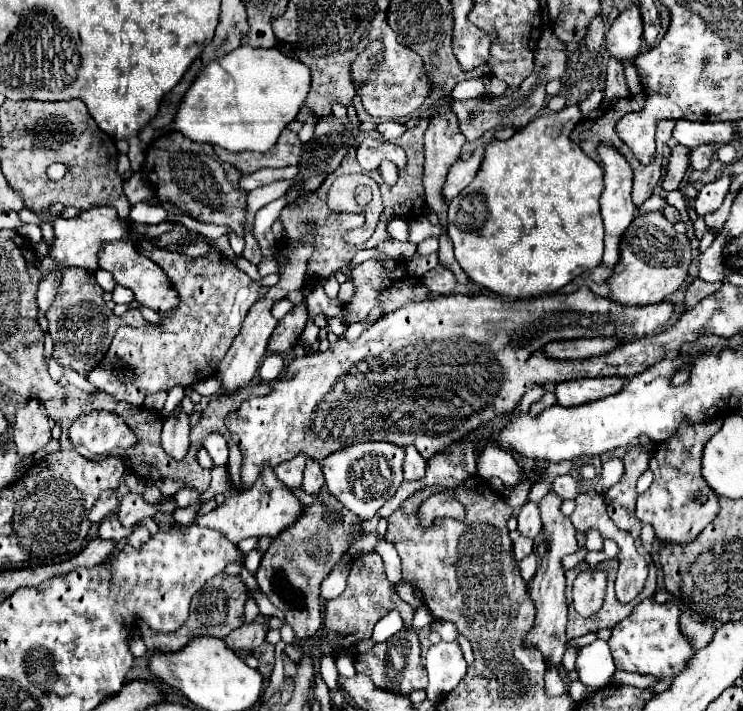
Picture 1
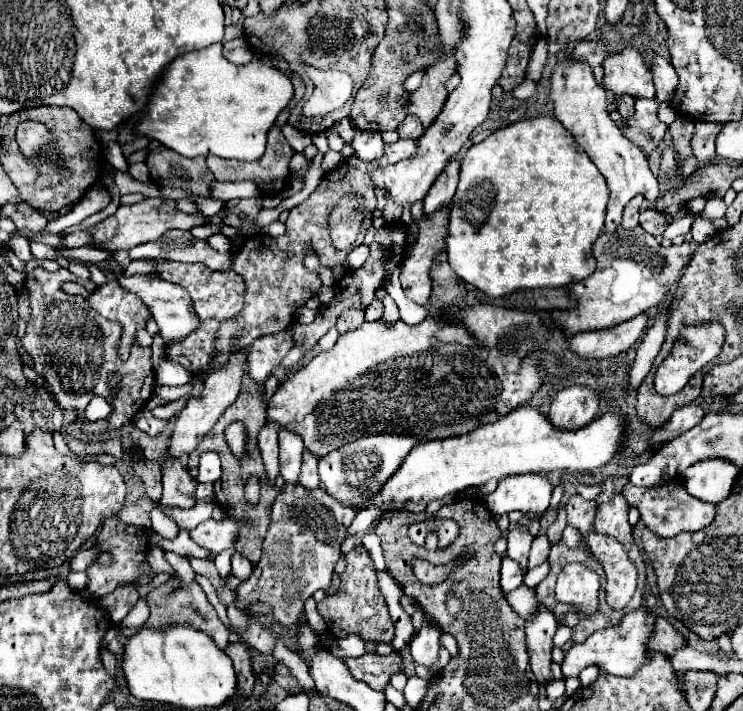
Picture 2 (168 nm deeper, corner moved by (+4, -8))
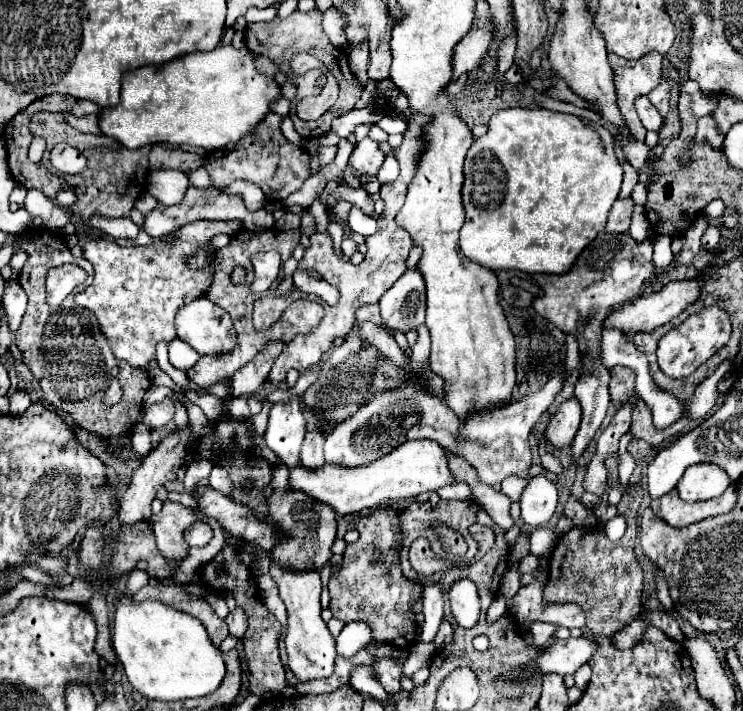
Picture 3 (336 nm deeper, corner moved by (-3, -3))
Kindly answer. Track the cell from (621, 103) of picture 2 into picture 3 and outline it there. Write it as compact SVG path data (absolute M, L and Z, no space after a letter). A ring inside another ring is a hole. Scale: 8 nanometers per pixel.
M640 96L634 104L636 104L636 112L638 112L644 128L658 132L660 130L660 124L662 124L662 118L660 118L658 110L650 104L650 100L646 96Z

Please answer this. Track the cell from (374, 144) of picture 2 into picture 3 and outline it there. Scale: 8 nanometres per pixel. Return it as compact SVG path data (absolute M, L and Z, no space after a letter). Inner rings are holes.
M368 136L354 146L354 152L350 156L350 166L360 174L370 174L370 176L376 176L382 162L384 162L384 152L380 150L378 142Z

